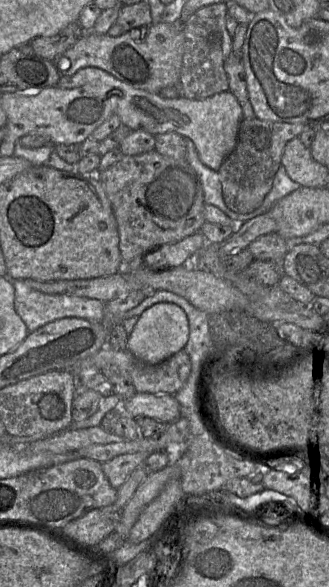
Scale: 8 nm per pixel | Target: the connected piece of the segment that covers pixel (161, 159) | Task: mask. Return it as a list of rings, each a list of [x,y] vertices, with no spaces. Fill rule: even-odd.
[[[155,149],[135,156],[123,156],[104,171],[96,171],[110,200],[120,237],[123,264],[128,264],[148,251],[176,243],[200,231],[204,218],[204,194],[201,181],[187,160],[174,160]]]

